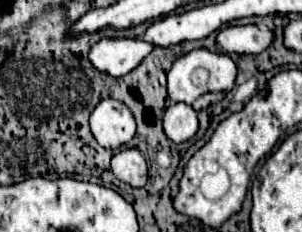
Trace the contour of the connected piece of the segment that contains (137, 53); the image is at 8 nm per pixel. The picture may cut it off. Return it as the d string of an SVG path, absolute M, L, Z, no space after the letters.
M101 39L91 47L87 59L99 73L119 79L133 71L151 51L153 45L141 39Z

